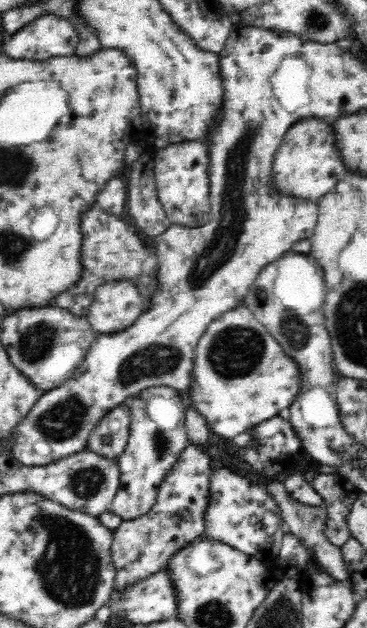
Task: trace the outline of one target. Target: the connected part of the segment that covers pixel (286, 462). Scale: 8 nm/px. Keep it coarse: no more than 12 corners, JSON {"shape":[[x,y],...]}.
{"shape":[[280,416],[254,429],[260,449],[239,458],[266,477],[282,477],[304,504],[324,505],[306,480],[310,459]]}

